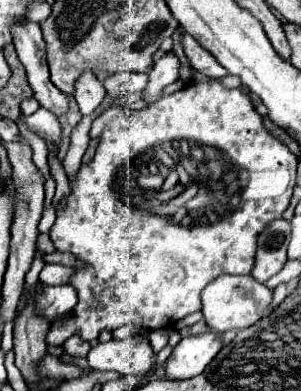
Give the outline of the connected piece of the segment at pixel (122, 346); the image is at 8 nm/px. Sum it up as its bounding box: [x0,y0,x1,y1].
[87,335,155,375]

